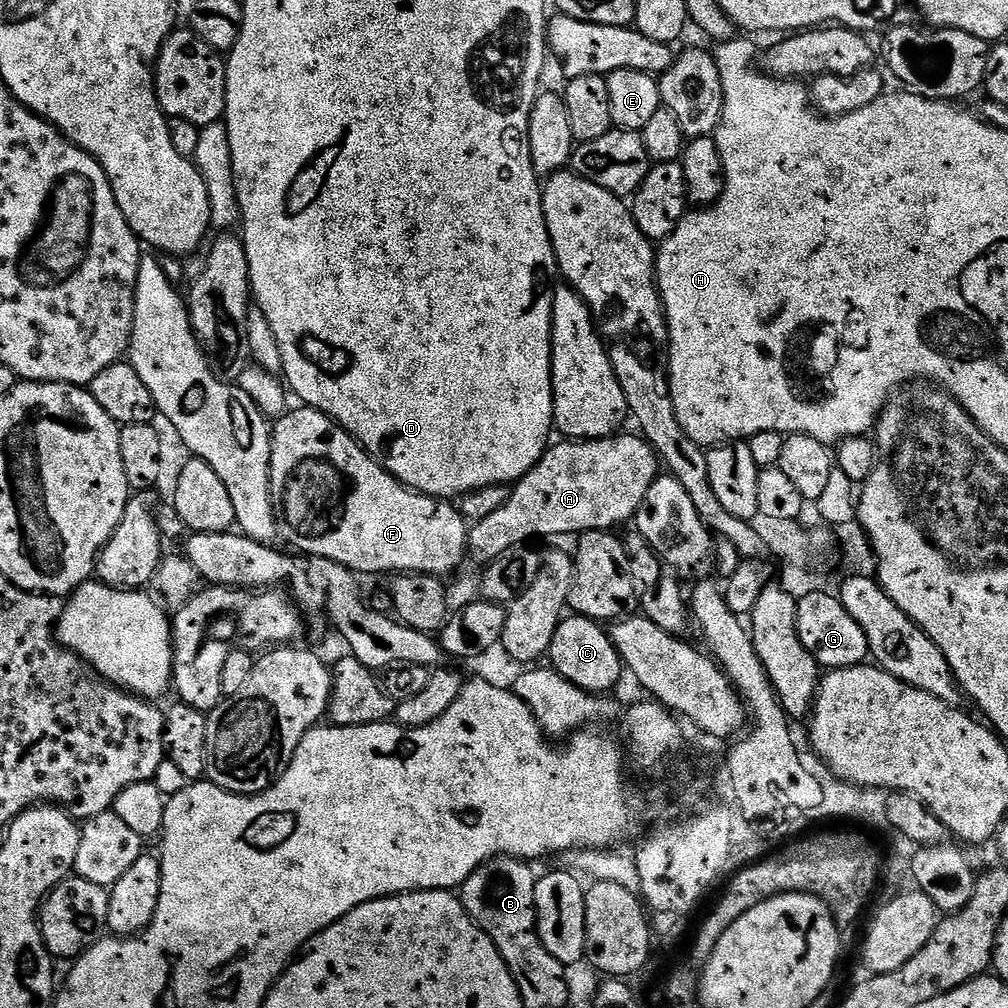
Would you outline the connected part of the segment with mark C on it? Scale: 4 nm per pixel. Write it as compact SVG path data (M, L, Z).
M575 614L561 619L555 628L554 638L549 648L549 661L556 672L574 682L584 691L593 694L604 694L604 691L614 687L621 674L624 674L623 660L617 653L609 633L597 621L586 619Z

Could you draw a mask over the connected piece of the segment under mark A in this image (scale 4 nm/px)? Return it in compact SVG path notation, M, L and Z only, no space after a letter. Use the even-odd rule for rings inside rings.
M613 434L610 436L603 436L600 440L573 440L571 438L565 439L564 444L553 443L551 447L545 451L543 458L534 467L524 475L521 480L516 481L514 487L508 493L508 501L506 506L502 506L499 510L494 510L494 514L490 514L490 518L482 518L475 521L468 529L468 550L471 559L476 559L480 566L487 566L492 561L497 560L499 556L504 556L506 550L511 548L518 548L527 545L529 542L536 542L539 536L568 536L571 532L575 534L583 534L586 532L598 532L601 530L615 529L615 524L624 524L635 517L636 512L643 504L643 499L646 498L646 494L650 491L657 478L662 472L662 461L659 456L656 455L651 446L648 445L648 441L639 434L633 434L633 436L624 436L625 434Z

